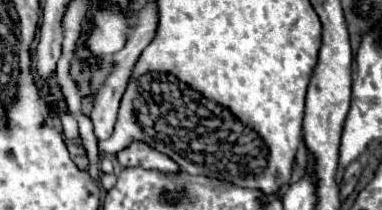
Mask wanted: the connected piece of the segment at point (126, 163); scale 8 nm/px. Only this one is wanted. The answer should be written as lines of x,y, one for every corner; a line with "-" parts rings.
131,143
127,149
117,153
117,159
123,167
143,167
143,169
159,169
159,171
171,171
177,173
179,167
165,157
163,153
147,147
145,143

